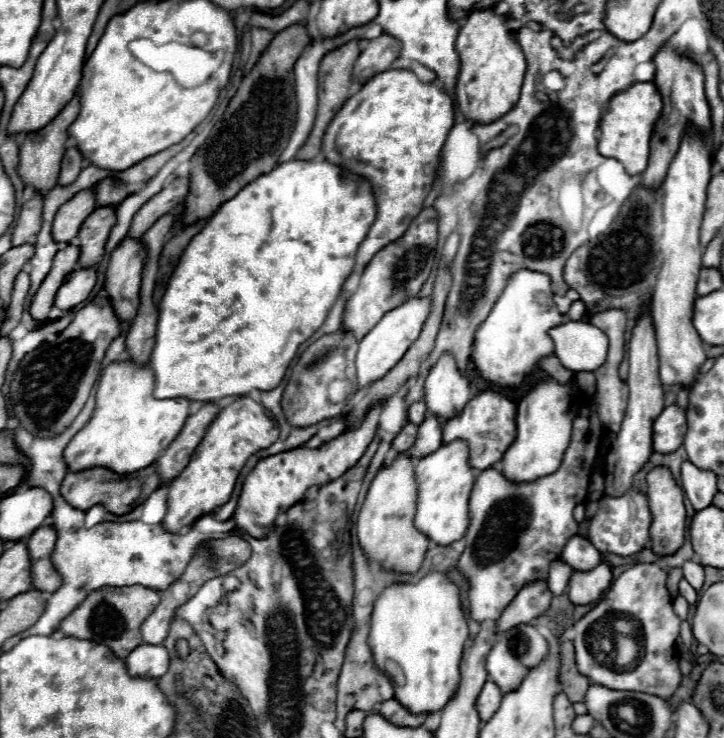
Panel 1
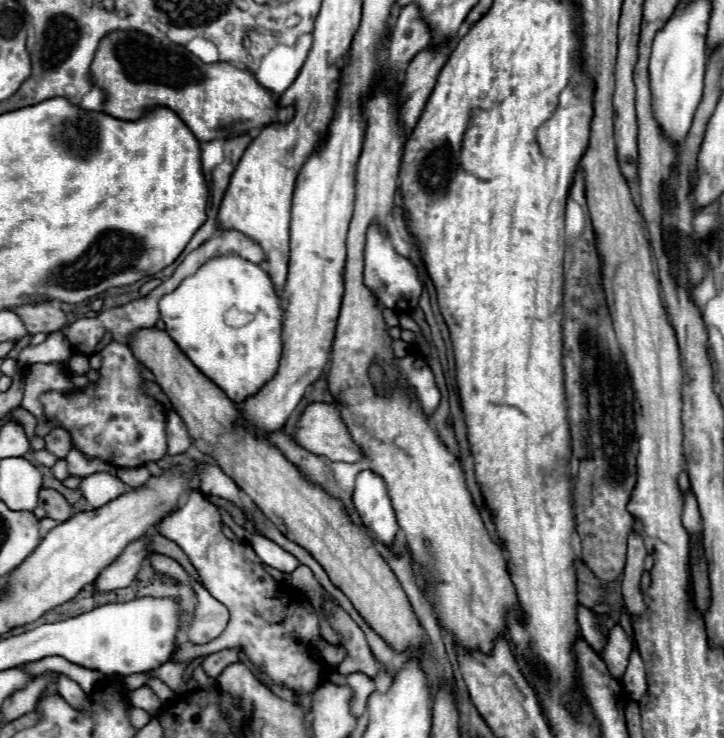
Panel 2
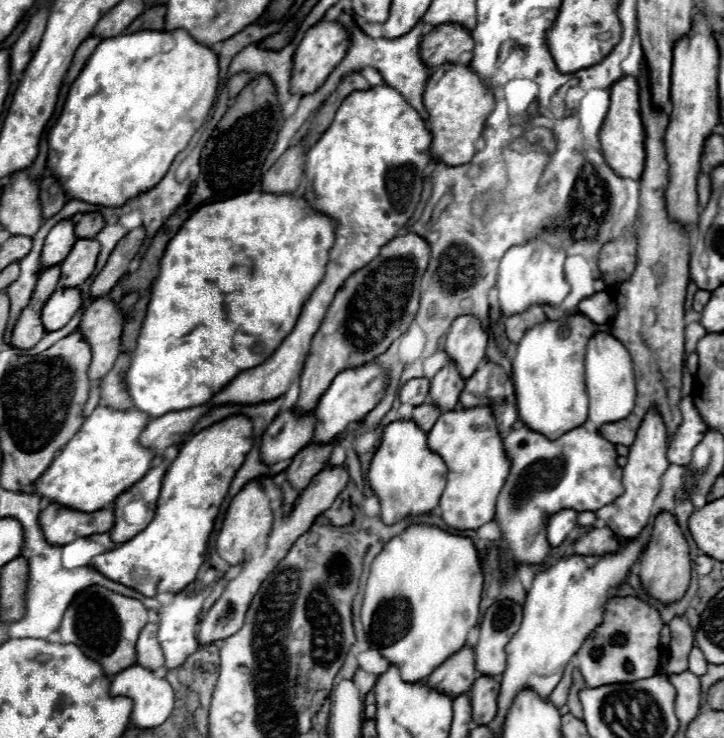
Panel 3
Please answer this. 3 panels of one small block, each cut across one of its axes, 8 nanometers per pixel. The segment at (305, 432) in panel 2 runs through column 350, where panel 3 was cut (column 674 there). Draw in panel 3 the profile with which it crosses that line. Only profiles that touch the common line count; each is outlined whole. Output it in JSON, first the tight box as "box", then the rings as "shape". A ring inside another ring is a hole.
{"box":[666,396,706,466],"shape":[[[690,396],[680,400],[680,412],[682,412],[682,424],[676,436],[672,438],[672,442],[668,444],[666,458],[670,464],[686,466],[692,460],[692,452],[696,444],[700,444],[700,440],[704,438],[706,424],[702,422],[702,416],[698,414]]]}

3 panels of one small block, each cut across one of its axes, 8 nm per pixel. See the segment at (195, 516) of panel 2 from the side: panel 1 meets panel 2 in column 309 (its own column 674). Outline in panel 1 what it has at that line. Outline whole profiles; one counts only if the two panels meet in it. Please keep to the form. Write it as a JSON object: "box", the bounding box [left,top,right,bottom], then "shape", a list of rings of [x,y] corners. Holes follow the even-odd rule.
{"box":[572,564,682,700],"shape":[[[636,564],[614,578],[610,590],[604,594],[598,606],[574,624],[572,642],[578,670],[594,684],[612,690],[646,692],[662,700],[670,700],[682,680],[680,654],[676,648],[678,632],[680,618],[676,616],[670,592],[666,590],[666,572],[656,564]],[[616,622],[630,622],[636,630],[634,634],[624,634],[638,644],[642,654],[640,662],[636,662],[632,668],[616,664]]]}

